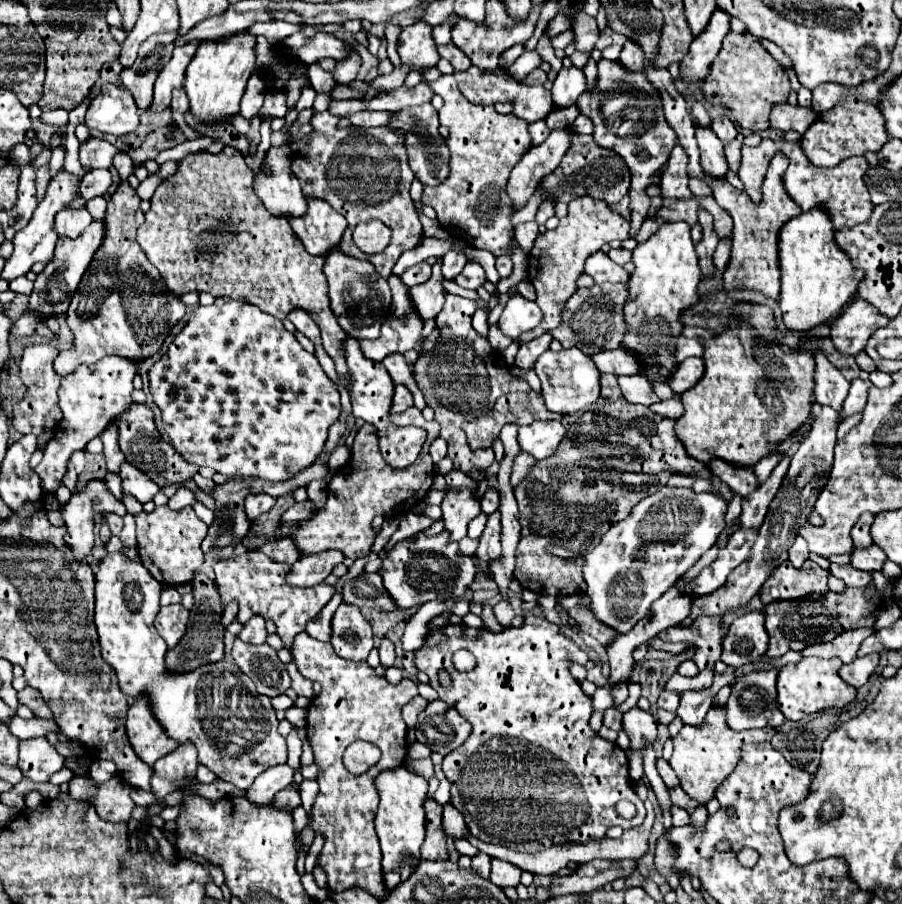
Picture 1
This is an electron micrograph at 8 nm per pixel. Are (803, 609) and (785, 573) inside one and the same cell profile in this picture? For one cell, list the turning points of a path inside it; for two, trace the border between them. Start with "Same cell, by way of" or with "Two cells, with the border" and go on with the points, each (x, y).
Two cells, with the border (765, 605), (774, 602), (779, 602), (782, 600), (792, 601), (797, 599), (805, 599), (805, 597), (811, 596), (820, 599)

